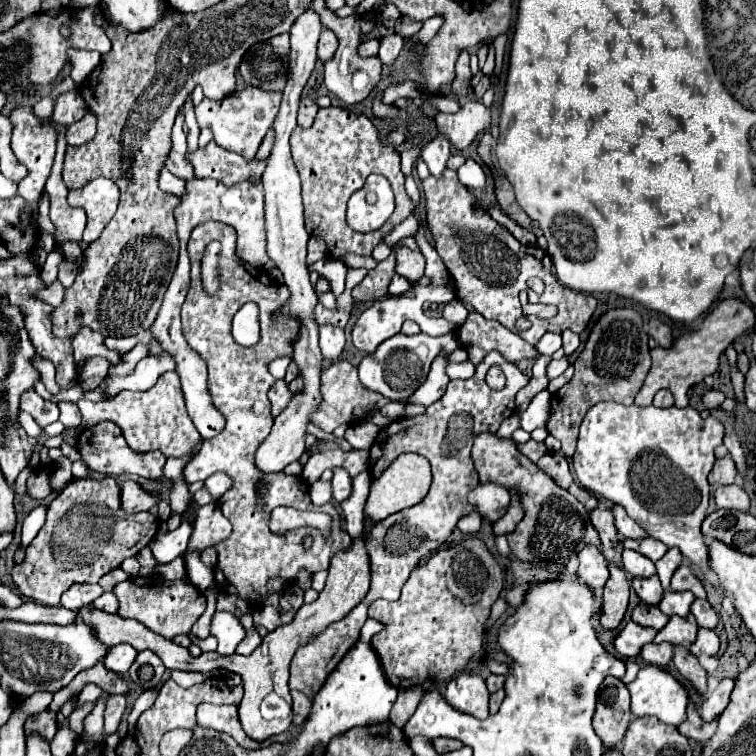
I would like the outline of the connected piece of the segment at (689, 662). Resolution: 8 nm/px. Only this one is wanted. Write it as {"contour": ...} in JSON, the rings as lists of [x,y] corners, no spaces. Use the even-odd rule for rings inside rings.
{"contour":[[[673,645],[673,665],[705,697],[705,693],[707,693],[707,671],[699,665],[697,657],[691,651],[687,651],[687,647]]]}

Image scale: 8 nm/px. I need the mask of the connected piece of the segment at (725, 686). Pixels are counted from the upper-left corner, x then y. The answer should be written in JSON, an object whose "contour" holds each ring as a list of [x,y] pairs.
{"contour":[[[723,679],[723,681],[719,683],[719,687],[713,691],[713,695],[711,695],[709,699],[705,699],[703,705],[701,705],[701,715],[703,715],[703,719],[711,721],[715,715],[719,715],[719,713],[727,707],[733,687],[735,687],[735,681],[733,681],[733,679]]]}

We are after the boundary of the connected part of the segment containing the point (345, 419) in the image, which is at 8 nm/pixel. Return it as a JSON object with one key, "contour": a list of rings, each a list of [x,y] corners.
{"contour":[[[337,361],[333,363],[329,369],[323,369],[321,371],[321,393],[323,393],[323,401],[319,405],[319,411],[313,415],[311,423],[317,425],[319,429],[323,429],[325,433],[331,433],[335,431],[339,425],[355,425],[359,421],[367,421],[365,417],[363,419],[355,419],[353,417],[353,409],[355,407],[363,407],[363,409],[373,409],[377,405],[377,401],[383,399],[383,395],[379,393],[373,393],[373,391],[367,391],[359,379],[357,379],[357,369],[347,363],[347,361]]]}

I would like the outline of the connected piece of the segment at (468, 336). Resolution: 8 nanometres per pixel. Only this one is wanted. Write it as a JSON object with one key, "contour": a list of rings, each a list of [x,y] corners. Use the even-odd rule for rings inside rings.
{"contour":[[[471,311],[463,325],[455,329],[459,345],[469,353],[469,361],[479,365],[487,353],[499,351],[507,361],[517,363],[521,359],[537,359],[537,351],[521,335],[503,327],[497,321],[483,319],[481,313]]]}

